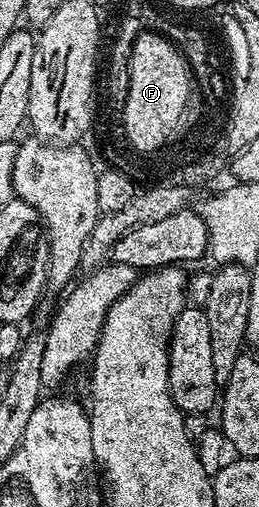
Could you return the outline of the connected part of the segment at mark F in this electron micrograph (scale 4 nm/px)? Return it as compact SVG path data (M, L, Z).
M158 32L138 34L131 45L128 96L121 110L127 113L125 127L130 131L130 139L142 146L160 144L169 140L169 132L177 128L179 110L184 110L185 100L188 100L187 72L190 67L178 47L167 36Z

